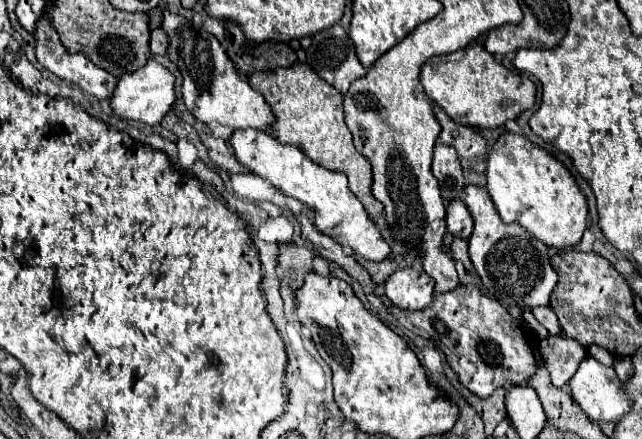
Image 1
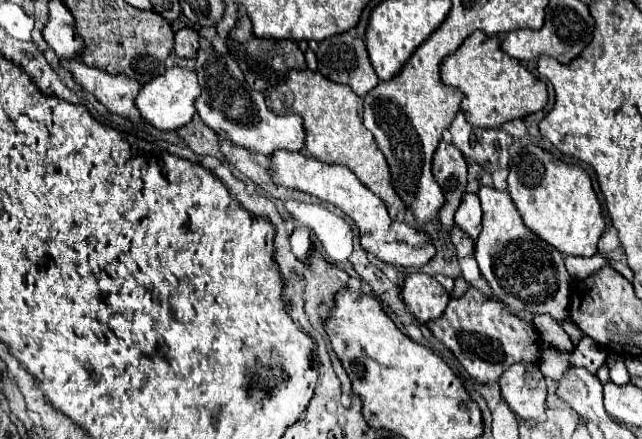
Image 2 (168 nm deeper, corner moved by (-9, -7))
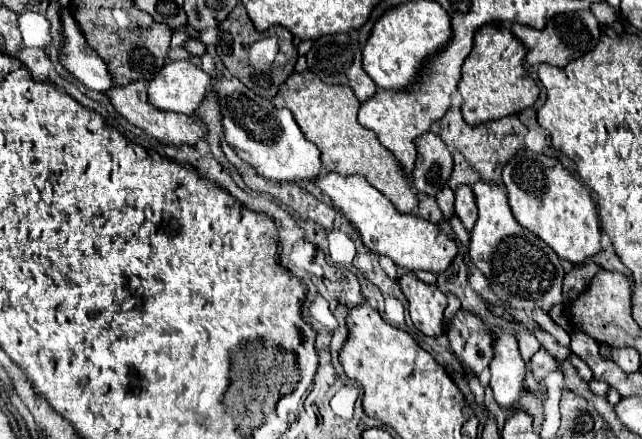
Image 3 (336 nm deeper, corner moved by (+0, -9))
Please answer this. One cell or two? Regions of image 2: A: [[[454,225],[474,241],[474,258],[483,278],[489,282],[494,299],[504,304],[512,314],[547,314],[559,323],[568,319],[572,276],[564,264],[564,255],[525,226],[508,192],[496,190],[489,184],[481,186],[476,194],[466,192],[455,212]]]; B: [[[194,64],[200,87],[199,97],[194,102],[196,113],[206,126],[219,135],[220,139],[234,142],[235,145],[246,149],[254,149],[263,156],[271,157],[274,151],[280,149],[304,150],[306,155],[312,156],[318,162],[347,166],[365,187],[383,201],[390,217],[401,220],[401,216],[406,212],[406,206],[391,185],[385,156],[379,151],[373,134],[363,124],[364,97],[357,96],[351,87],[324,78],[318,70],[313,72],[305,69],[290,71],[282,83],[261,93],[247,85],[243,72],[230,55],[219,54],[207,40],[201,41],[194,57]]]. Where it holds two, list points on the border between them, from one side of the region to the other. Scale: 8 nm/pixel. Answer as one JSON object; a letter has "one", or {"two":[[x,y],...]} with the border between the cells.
{"A":{"two":[[476,193],[481,208],[481,229],[475,241]]},"B":{"two":[[265,93],[265,104],[276,114],[290,112],[300,117],[304,130],[303,149]]}}

